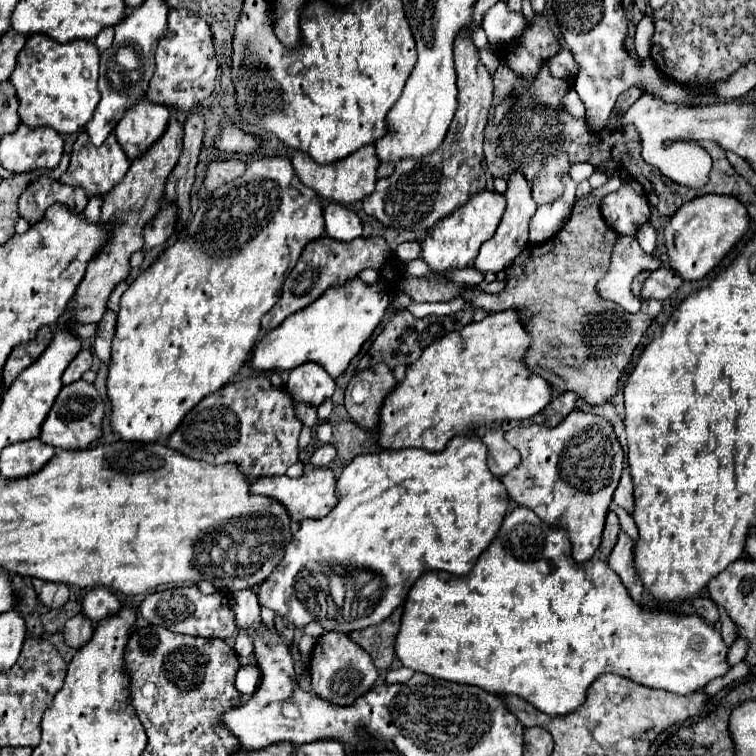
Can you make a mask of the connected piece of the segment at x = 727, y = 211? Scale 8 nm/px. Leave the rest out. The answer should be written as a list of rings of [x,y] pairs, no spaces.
[[[702,195],[682,205],[664,225],[668,265],[684,279],[696,281],[710,273],[748,229],[746,207],[732,195]]]

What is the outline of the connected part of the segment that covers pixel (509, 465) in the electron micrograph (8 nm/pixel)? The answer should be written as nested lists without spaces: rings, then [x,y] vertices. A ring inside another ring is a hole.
[[[488,429],[482,441],[488,447],[488,467],[496,477],[504,477],[508,471],[518,467],[520,453],[510,445],[506,451],[506,439],[504,439],[502,429]]]

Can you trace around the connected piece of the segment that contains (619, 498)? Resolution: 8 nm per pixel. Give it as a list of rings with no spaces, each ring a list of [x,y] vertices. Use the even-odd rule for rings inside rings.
[[[628,465],[624,467],[624,473],[622,473],[622,479],[618,483],[618,489],[614,493],[614,503],[624,507],[628,515],[632,515],[632,509],[634,509],[634,495],[632,495],[632,477],[630,477],[630,469]]]

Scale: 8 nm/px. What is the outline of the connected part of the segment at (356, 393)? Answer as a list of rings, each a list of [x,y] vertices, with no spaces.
[[[374,365],[358,371],[346,389],[346,411],[364,429],[378,429],[380,407],[386,395],[394,389],[396,379],[388,365]]]

